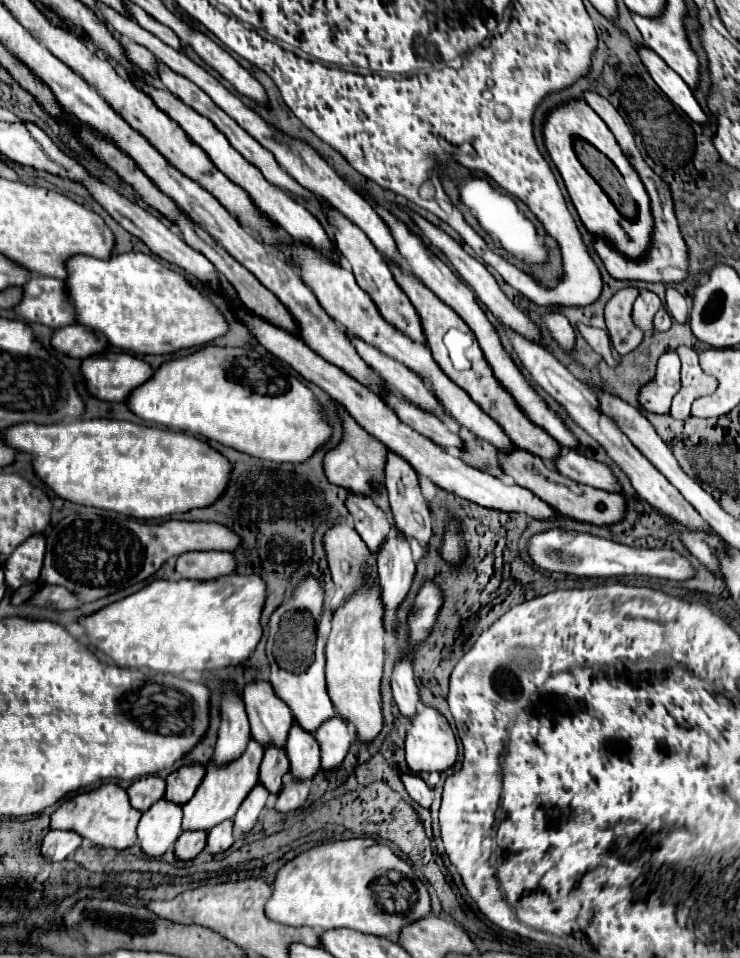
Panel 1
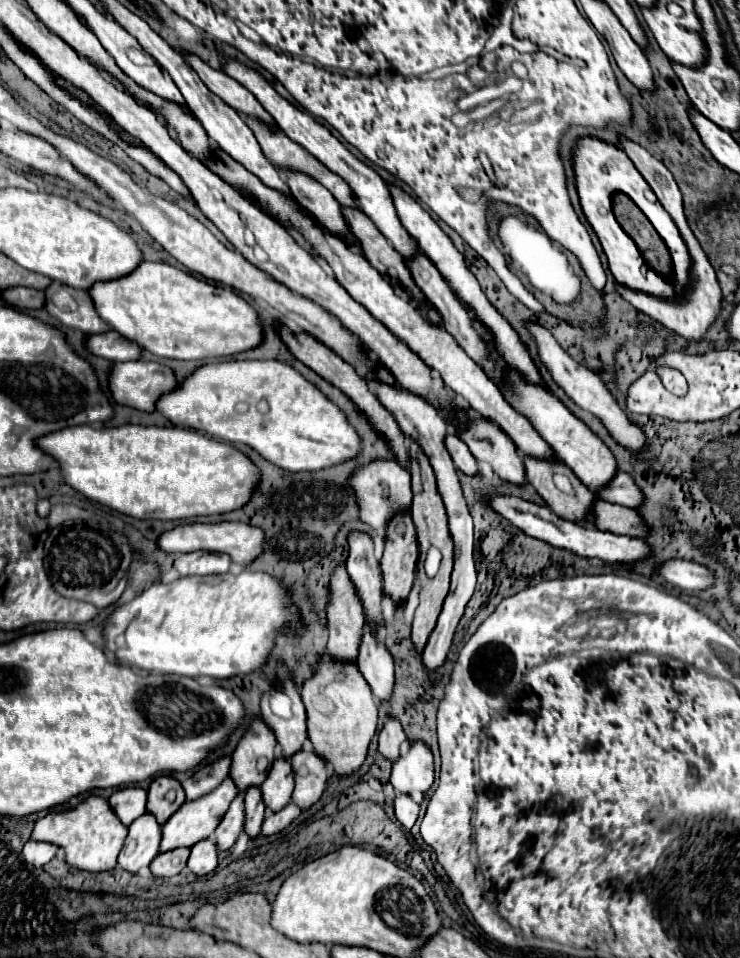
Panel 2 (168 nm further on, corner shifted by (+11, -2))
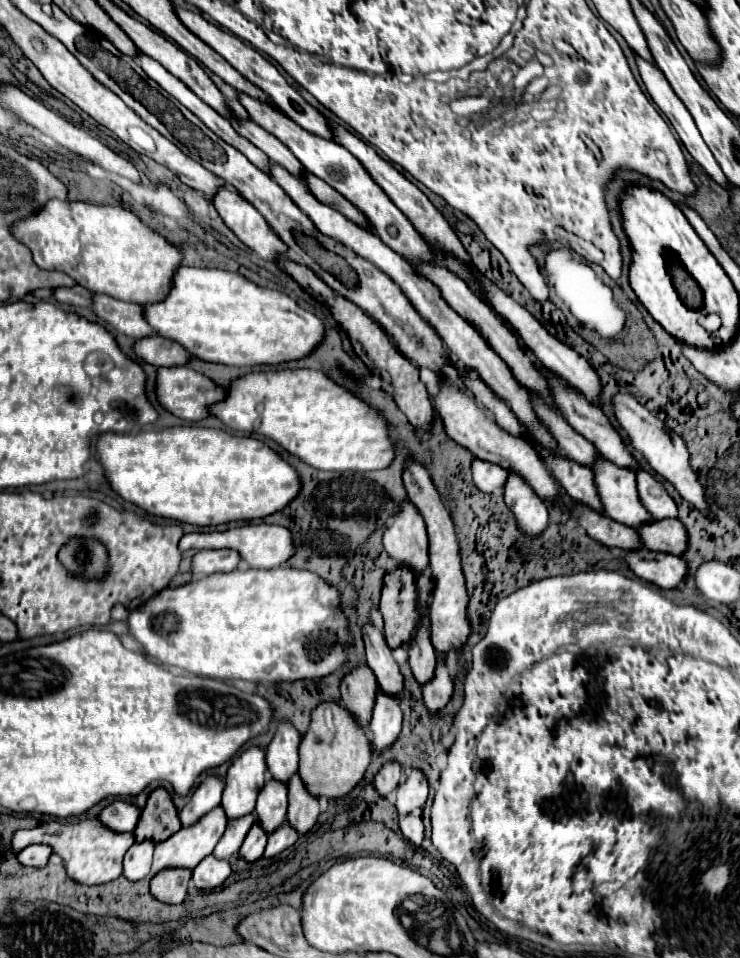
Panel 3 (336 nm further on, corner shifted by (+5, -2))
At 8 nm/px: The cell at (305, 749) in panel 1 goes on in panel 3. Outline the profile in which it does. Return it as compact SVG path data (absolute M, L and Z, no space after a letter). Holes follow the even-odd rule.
M270 778L260 790L256 804L256 816L262 828L266 832L276 830L286 820L286 808L288 808L288 786Z

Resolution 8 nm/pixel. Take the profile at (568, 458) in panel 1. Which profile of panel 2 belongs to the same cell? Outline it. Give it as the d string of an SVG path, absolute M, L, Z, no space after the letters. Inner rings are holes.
M618 472L618 478L614 478L614 482L606 490L602 490L602 500L636 510L638 506L642 506L644 494L638 488L638 484L634 482L632 474Z

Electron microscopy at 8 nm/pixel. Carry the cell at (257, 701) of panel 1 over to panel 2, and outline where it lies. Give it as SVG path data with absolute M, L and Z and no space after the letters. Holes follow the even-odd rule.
M254 720L232 754L228 776L236 784L238 794L244 794L252 786L260 786L266 780L274 758L276 742L270 738L270 730L266 730L262 720Z

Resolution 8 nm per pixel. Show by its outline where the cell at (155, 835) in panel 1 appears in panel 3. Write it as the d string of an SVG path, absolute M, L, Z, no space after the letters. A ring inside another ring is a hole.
M144 840L144 842L134 842L126 856L124 856L124 876L132 882L142 880L150 874L152 868L152 850L154 850L154 842L152 840Z

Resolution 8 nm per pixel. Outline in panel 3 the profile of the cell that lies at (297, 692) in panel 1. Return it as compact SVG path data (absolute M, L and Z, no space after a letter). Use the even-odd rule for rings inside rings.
M284 720L278 724L272 742L268 744L266 764L272 778L280 782L288 782L292 774L296 774L296 766L300 762L298 748L300 748L300 732L294 728L292 722Z

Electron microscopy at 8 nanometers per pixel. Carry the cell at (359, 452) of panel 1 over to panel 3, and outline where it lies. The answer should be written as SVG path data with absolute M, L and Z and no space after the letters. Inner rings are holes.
M410 500L392 516L392 524L384 532L384 548L398 564L408 564L414 572L428 568L428 532Z

